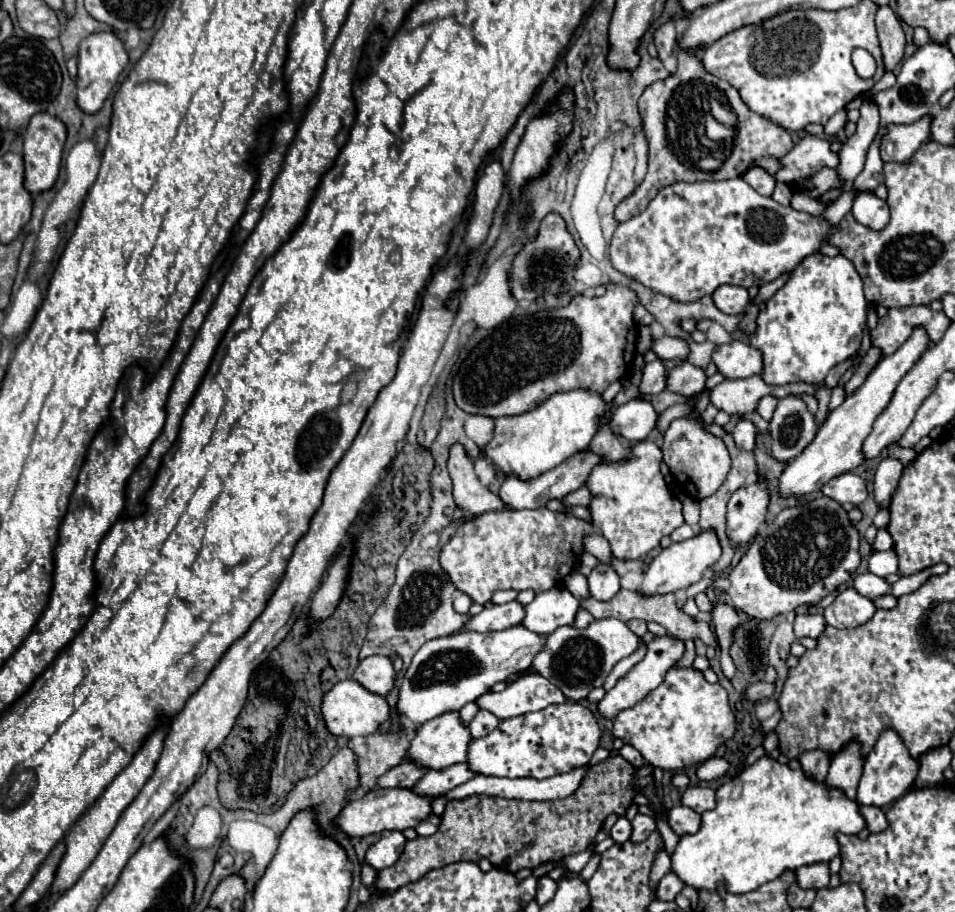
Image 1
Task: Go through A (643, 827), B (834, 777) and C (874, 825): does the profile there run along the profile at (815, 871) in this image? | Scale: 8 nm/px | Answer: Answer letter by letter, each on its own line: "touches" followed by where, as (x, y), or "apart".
A: apart
B: apart
C: apart

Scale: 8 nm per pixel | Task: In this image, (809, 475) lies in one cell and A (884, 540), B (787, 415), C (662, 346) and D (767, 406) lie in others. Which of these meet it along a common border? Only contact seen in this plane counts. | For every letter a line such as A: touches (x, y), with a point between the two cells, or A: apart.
A: apart
B: touches (805, 447)
C: apart
D: apart

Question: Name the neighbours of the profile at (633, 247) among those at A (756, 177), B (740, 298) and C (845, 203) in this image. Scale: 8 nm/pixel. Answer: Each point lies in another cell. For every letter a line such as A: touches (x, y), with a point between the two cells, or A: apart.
A: touches (754, 188)
B: touches (729, 284)
C: touches (827, 221)

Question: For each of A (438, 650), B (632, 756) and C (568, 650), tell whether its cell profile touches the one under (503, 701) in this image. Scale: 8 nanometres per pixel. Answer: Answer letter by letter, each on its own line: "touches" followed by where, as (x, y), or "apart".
A: touches (481, 694)
B: apart
C: touches (552, 683)

